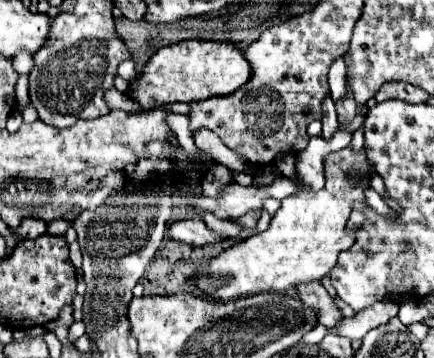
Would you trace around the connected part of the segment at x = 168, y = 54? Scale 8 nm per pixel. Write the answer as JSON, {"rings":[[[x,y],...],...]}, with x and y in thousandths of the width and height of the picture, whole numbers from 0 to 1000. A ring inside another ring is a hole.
{"rings":[[[433,109],[387,131],[373,131],[332,187],[332,204],[304,226],[300,271],[323,282],[332,299],[382,293],[406,282],[465,282],[479,271],[516,271],[571,232],[581,187],[562,148],[530,115],[465,115]]]}

